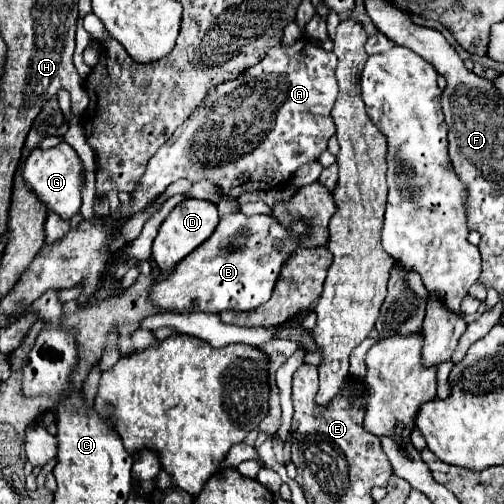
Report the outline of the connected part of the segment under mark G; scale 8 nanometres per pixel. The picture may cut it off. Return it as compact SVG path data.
M60 143L52 149L34 149L24 163L24 179L36 191L36 195L46 203L46 207L58 213L62 219L70 219L78 213L82 205L82 185L84 185L84 163L78 153L68 145Z

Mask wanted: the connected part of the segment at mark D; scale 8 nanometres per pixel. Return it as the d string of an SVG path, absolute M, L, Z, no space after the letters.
M184 199L180 205L176 205L170 215L164 219L164 223L158 229L158 235L152 245L152 263L154 267L162 269L164 273L172 273L174 267L188 255L192 253L200 243L204 243L216 229L220 217L218 209L210 201L200 201L200 199Z

